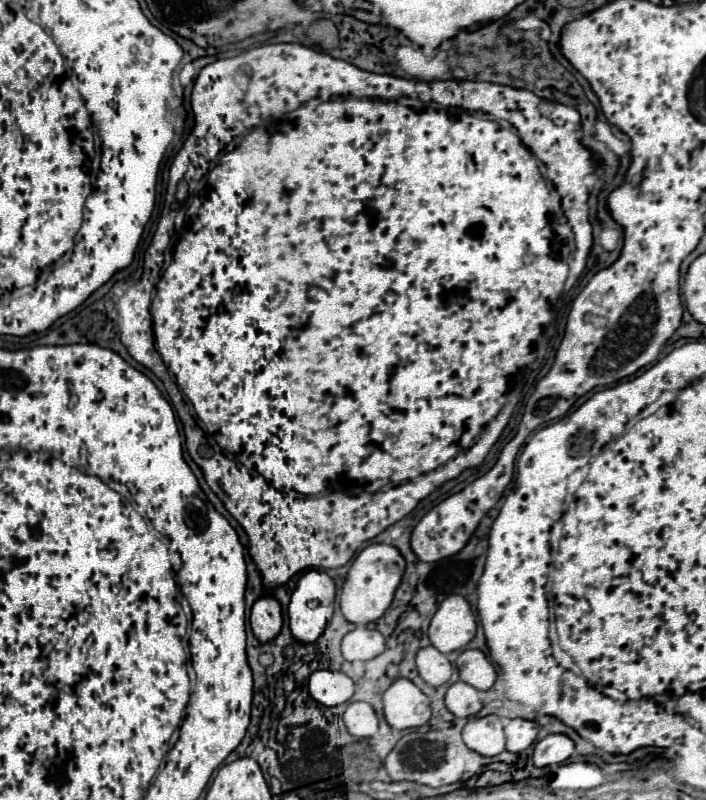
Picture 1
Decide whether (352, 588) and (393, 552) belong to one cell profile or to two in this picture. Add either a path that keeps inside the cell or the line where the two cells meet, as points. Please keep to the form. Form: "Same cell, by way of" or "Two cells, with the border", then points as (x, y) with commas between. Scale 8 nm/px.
Same cell, by way of (363, 568), (374, 556)

